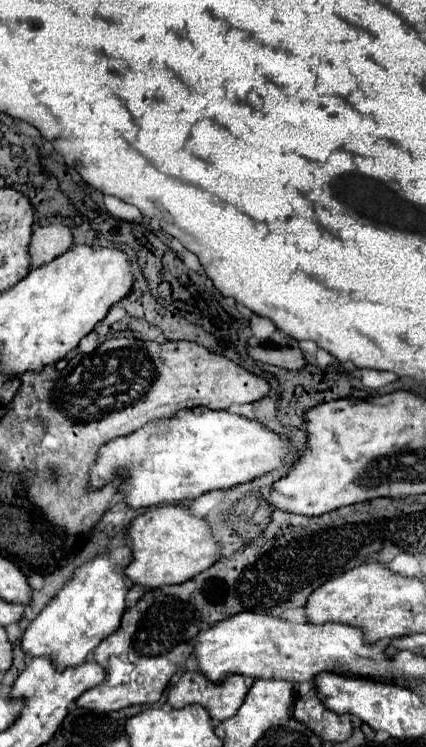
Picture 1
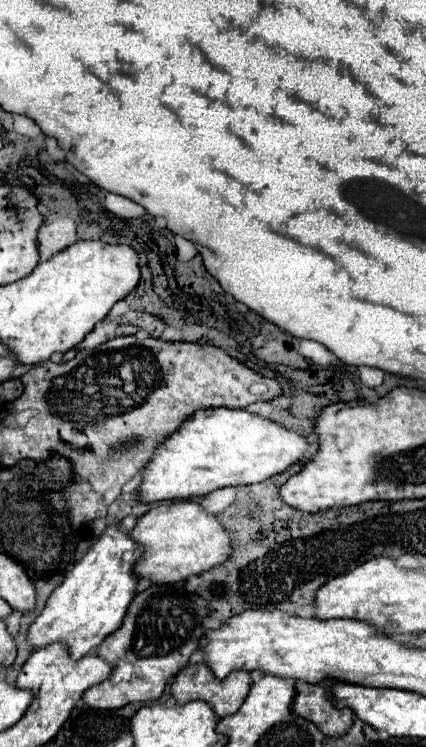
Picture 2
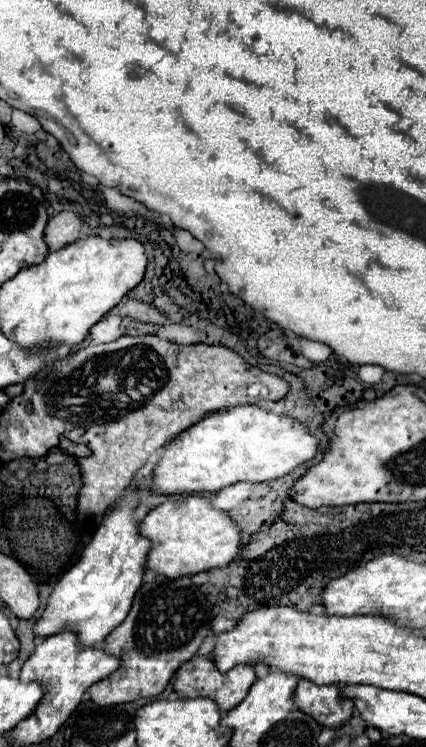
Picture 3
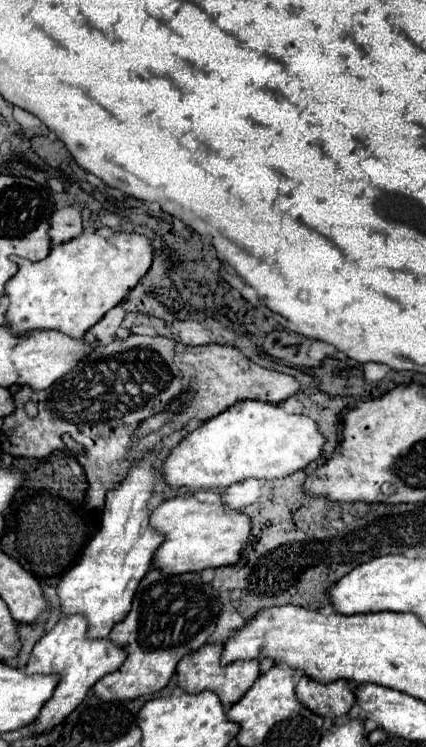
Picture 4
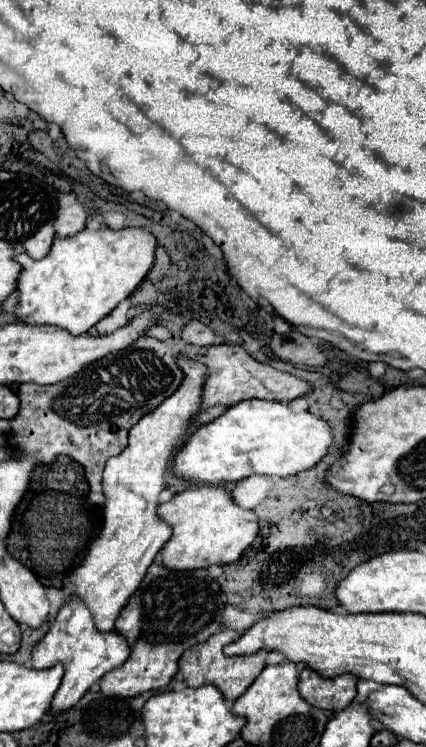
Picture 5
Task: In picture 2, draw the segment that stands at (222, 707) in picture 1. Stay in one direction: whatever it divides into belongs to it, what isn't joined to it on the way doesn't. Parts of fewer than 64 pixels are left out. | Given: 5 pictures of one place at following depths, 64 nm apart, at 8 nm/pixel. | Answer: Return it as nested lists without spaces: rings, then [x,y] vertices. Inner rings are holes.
[[[190,664],[190,666],[182,668],[182,670],[176,674],[176,678],[174,678],[172,686],[170,686],[170,694],[172,694],[172,698],[174,698],[176,704],[184,704],[184,702],[192,702],[192,700],[208,702],[208,704],[212,706],[212,710],[216,712],[216,716],[218,716],[218,718],[224,718],[224,716],[234,714],[234,712],[242,706],[244,698],[248,696],[250,682],[252,682],[252,680],[250,680],[250,674],[244,672],[244,670],[234,670],[234,672],[228,674],[224,680],[218,680],[218,678],[210,672],[210,668],[208,668],[206,664]]]

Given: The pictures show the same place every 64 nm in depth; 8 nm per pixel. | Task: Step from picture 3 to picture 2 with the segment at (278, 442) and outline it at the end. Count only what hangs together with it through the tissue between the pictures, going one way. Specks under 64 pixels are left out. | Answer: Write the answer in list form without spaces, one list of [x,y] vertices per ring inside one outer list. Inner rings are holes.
[[[218,408],[218,410],[200,410],[190,416],[190,420],[184,420],[184,424],[176,430],[170,432],[156,448],[152,458],[148,460],[146,468],[142,468],[142,482],[138,488],[140,502],[162,502],[162,500],[190,500],[190,498],[200,498],[206,496],[218,488],[226,486],[242,486],[242,484],[254,484],[262,482],[278,472],[284,472],[290,464],[302,458],[306,452],[308,442],[292,432],[286,430],[284,426],[260,418],[256,414],[244,412],[244,410],[228,410],[228,408]]]

